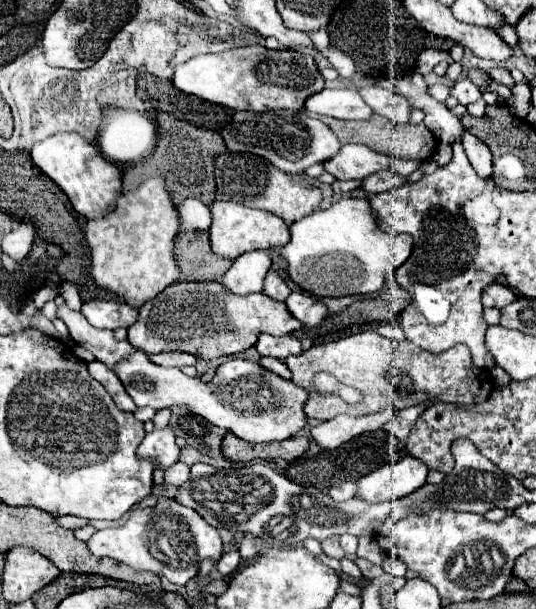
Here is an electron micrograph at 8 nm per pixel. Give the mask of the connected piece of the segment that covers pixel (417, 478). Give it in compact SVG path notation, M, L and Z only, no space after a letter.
M405 456L399 462L377 468L375 472L363 476L359 486L359 498L367 502L387 502L399 500L427 482L429 468L425 462L417 462L415 458Z

